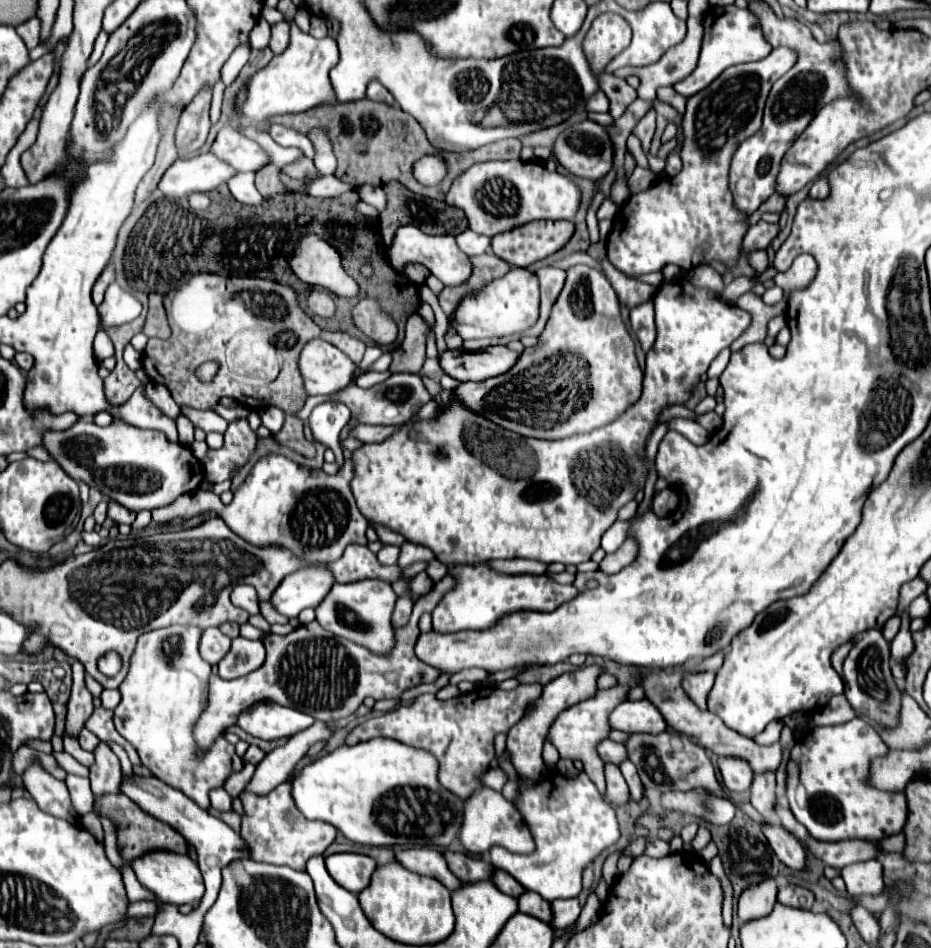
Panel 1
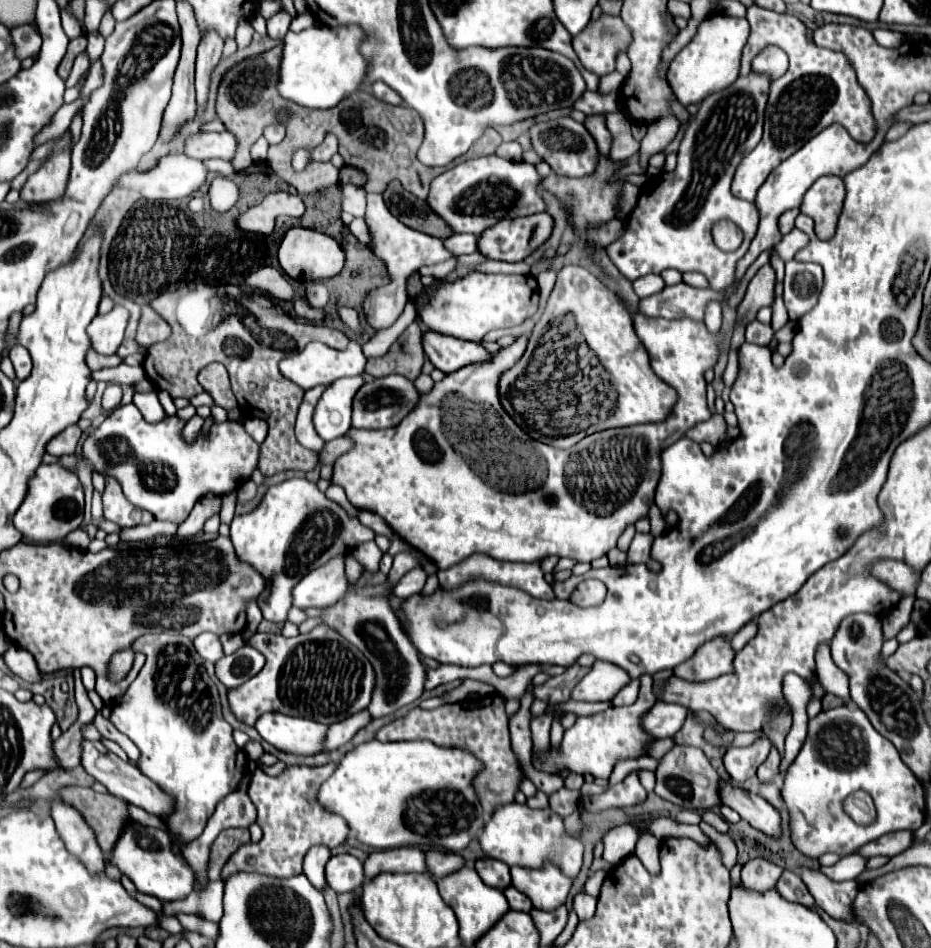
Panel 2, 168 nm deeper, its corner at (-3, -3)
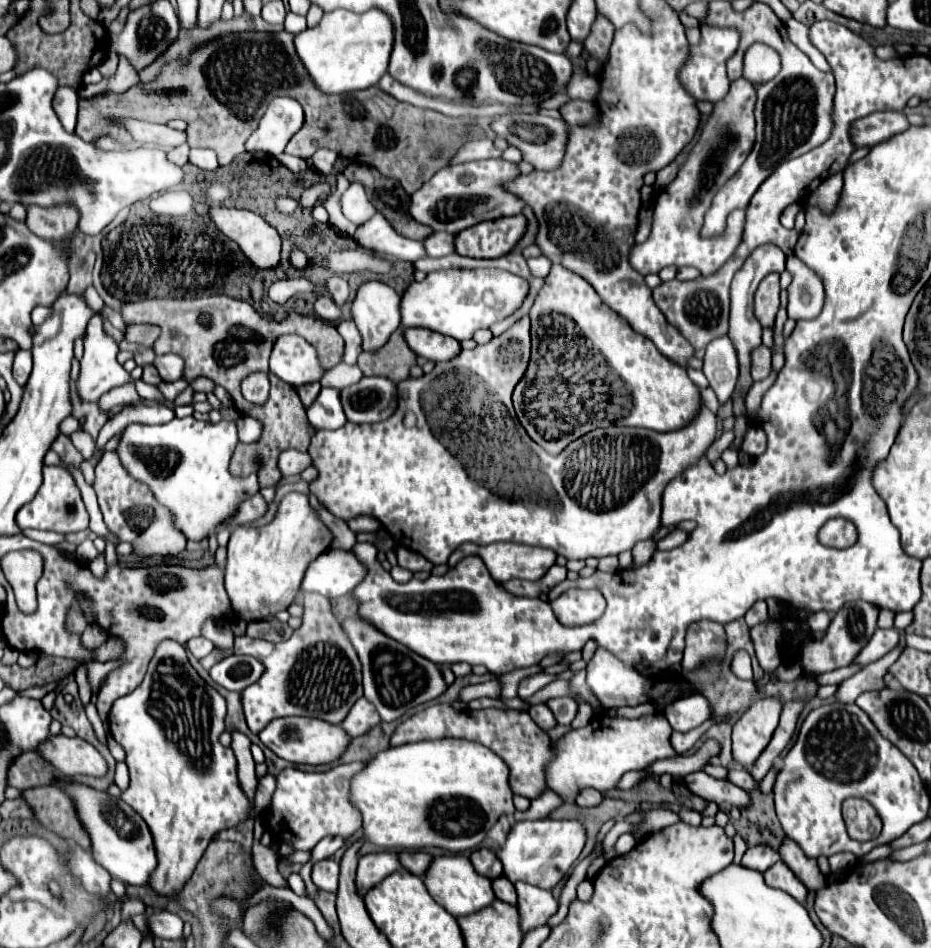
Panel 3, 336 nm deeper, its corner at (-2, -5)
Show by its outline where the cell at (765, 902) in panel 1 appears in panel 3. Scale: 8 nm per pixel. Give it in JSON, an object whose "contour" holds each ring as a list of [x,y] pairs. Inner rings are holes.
{"contour":[[[756,845],[752,849],[748,849],[742,857],[742,865],[746,869],[754,869],[764,873],[766,869],[770,869],[776,861],[780,859],[778,853],[772,853],[772,849],[764,849],[764,845]]]}

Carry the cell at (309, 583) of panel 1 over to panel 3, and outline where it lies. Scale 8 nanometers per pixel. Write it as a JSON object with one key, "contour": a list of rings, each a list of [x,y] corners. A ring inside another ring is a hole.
{"contour":[[[332,549],[312,561],[300,589],[302,593],[318,593],[328,599],[336,599],[348,595],[362,581],[362,577],[364,567],[352,551]]]}

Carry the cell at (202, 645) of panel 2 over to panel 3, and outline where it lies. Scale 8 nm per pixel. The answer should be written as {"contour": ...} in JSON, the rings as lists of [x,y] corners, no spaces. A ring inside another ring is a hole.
{"contour":[[[204,637],[192,639],[192,641],[188,641],[186,645],[188,645],[188,651],[190,651],[194,657],[198,657],[198,659],[206,657],[206,655],[214,649],[214,643],[212,643],[212,641],[208,641],[208,639],[204,639]]]}

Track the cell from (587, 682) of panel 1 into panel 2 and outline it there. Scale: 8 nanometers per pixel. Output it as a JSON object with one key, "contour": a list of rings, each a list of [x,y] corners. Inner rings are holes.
{"contour":[[[597,659],[591,667],[591,671],[579,681],[579,685],[573,689],[573,699],[577,701],[611,701],[627,683],[631,677],[625,669]]]}

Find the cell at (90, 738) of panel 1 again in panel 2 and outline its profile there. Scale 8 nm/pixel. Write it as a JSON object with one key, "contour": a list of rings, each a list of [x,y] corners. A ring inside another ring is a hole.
{"contour":[[[83,741],[81,743],[81,765],[85,767],[85,771],[95,777],[99,783],[103,783],[111,795],[129,801],[141,809],[145,809],[147,813],[153,815],[169,815],[173,811],[173,799],[171,795],[167,795],[165,791],[161,791],[151,779],[147,779],[133,763],[121,761],[117,755],[109,753],[105,747],[99,747],[97,743],[91,741]]]}

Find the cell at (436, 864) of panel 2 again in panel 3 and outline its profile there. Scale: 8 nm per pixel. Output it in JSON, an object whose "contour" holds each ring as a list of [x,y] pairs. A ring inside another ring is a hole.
{"contour":[[[402,851],[402,853],[398,853],[398,857],[400,857],[402,865],[418,877],[424,877],[424,873],[428,871],[428,867],[434,859],[430,853],[424,853],[424,851]]]}

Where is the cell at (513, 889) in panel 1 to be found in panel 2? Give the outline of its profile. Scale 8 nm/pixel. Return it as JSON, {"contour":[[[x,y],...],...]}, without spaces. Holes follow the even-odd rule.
{"contour":[[[485,857],[485,859],[477,859],[475,861],[475,871],[479,873],[479,877],[495,889],[505,889],[511,885],[511,875],[509,875],[509,867],[497,859]]]}

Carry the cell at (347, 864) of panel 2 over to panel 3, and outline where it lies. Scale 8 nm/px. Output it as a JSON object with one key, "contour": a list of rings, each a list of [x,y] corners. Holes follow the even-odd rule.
{"contour":[[[334,859],[318,861],[314,865],[314,869],[312,869],[312,881],[322,891],[336,893],[336,889],[338,889],[338,877],[340,877],[340,865]]]}

